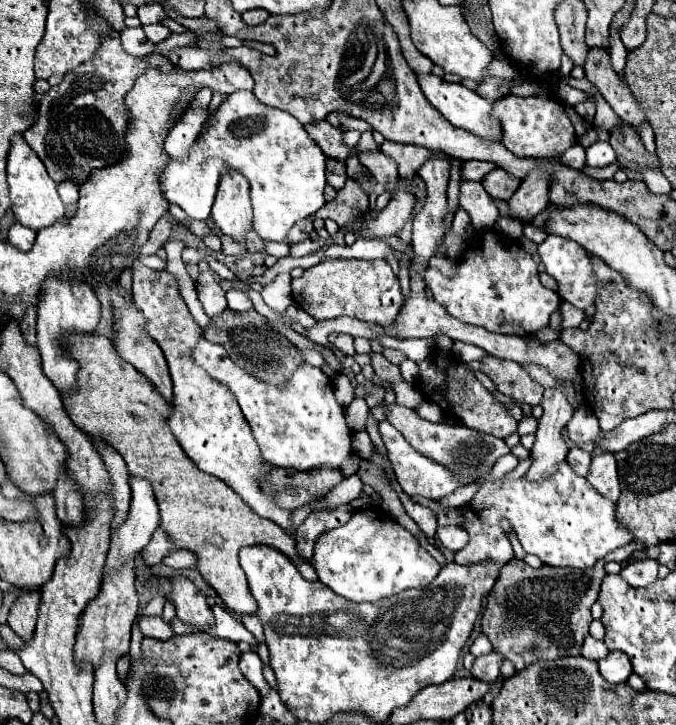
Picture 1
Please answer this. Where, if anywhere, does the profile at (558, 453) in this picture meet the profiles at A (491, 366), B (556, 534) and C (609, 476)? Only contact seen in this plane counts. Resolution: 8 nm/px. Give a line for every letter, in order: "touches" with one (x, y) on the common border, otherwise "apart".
A: touches (542, 395)
B: touches (544, 475)
C: apart

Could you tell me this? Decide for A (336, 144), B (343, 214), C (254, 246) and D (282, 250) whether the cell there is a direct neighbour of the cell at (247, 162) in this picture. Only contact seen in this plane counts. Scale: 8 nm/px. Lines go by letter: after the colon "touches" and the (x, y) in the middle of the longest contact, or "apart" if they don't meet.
A: touches (315, 142)
B: touches (320, 207)
C: touches (258, 234)
D: touches (276, 241)

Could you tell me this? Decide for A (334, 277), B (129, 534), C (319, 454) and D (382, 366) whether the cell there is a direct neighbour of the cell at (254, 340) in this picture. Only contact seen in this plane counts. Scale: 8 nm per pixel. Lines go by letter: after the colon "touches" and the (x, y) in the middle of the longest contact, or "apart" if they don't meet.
A: apart
B: apart
C: touches (244, 368)
D: apart

